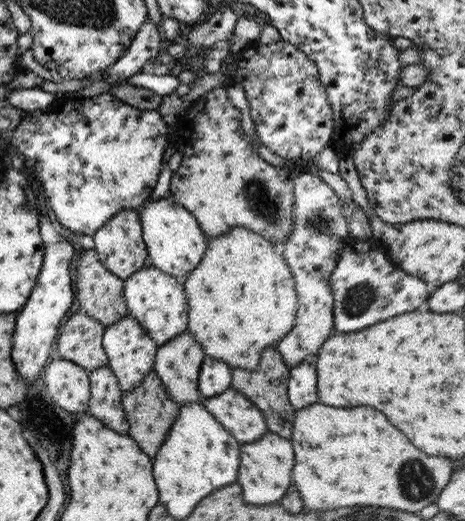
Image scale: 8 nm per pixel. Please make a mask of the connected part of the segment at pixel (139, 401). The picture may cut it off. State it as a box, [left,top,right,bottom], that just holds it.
[121,369,179,461]

